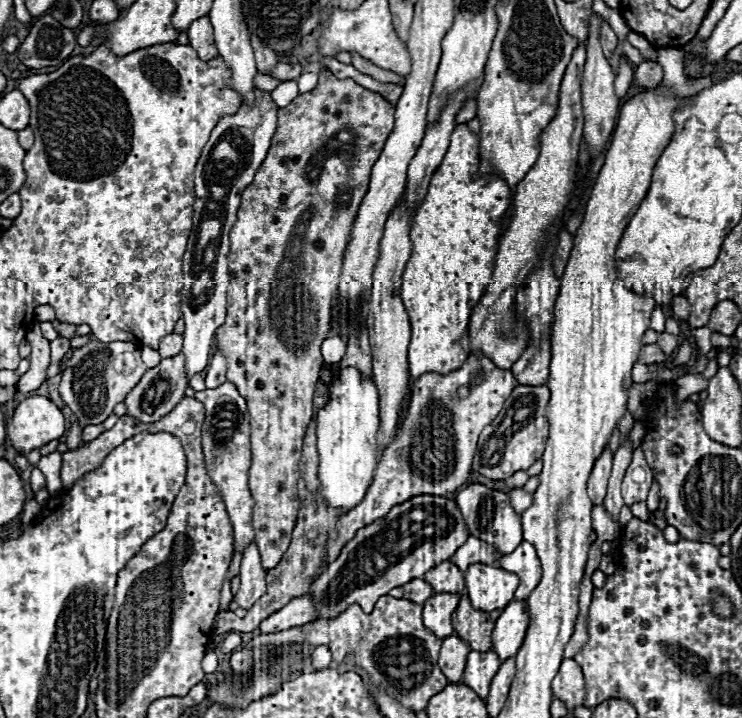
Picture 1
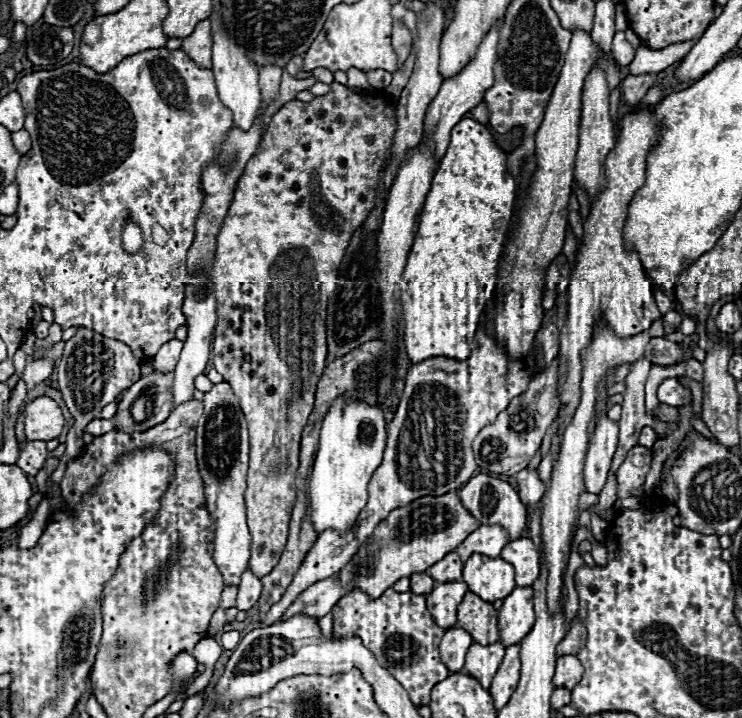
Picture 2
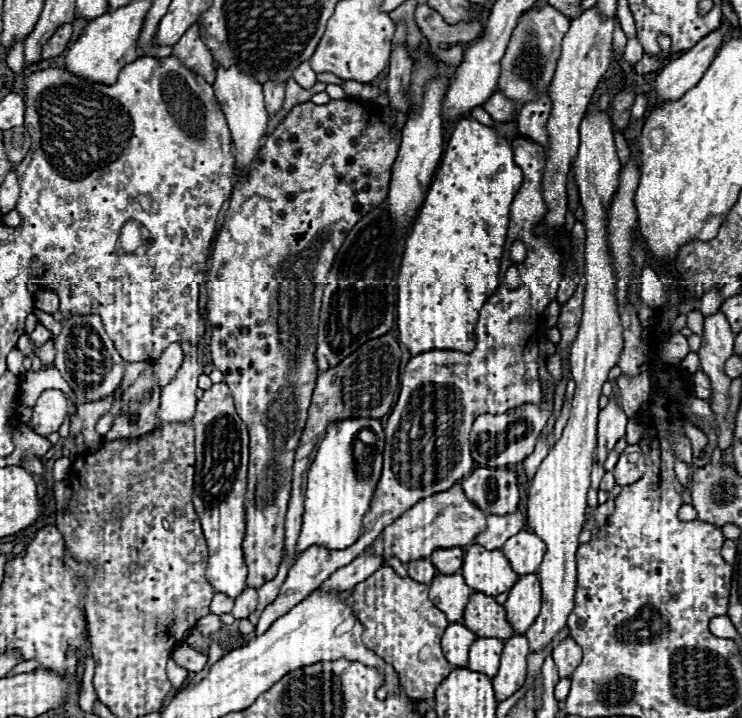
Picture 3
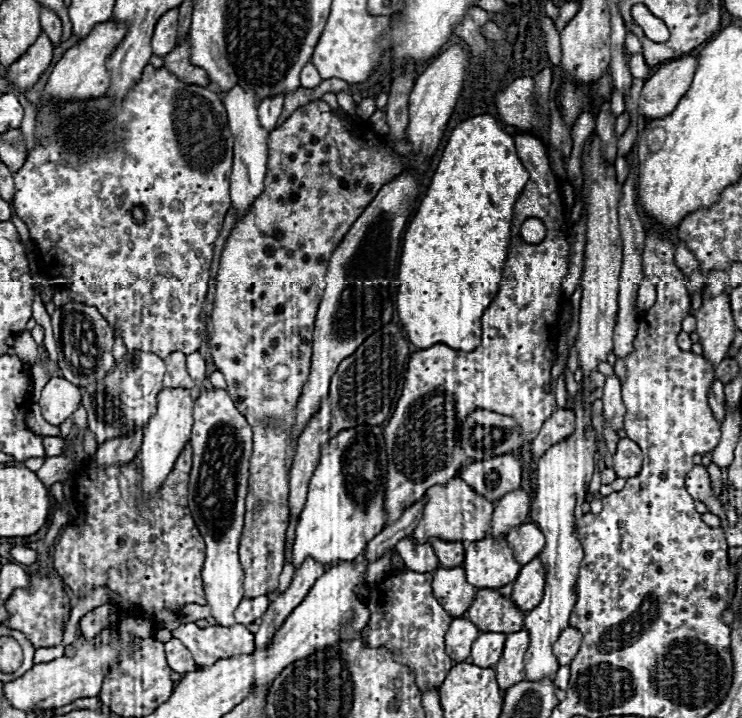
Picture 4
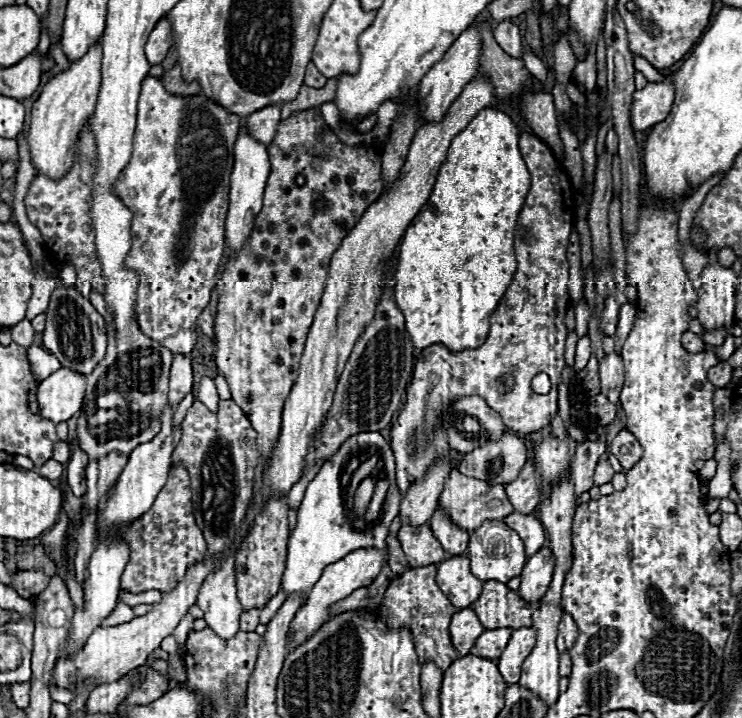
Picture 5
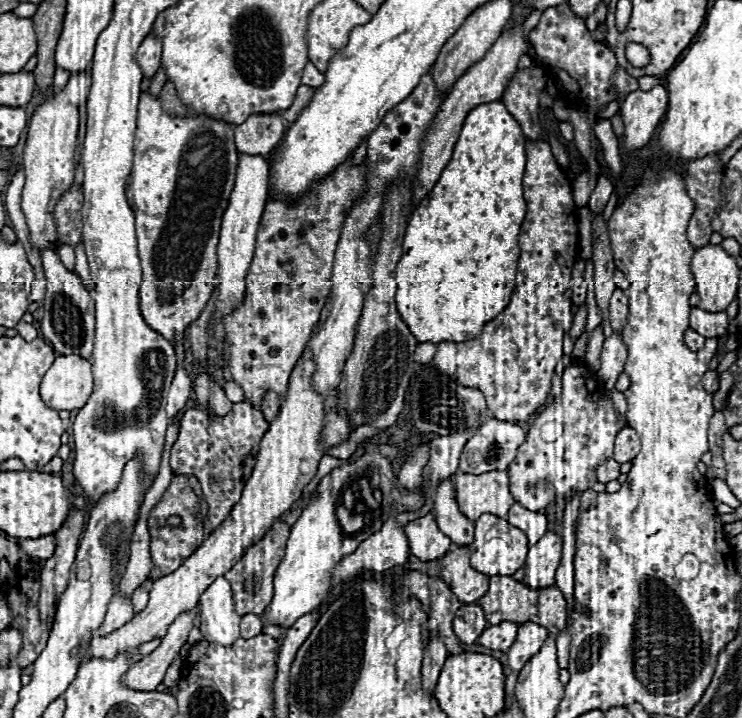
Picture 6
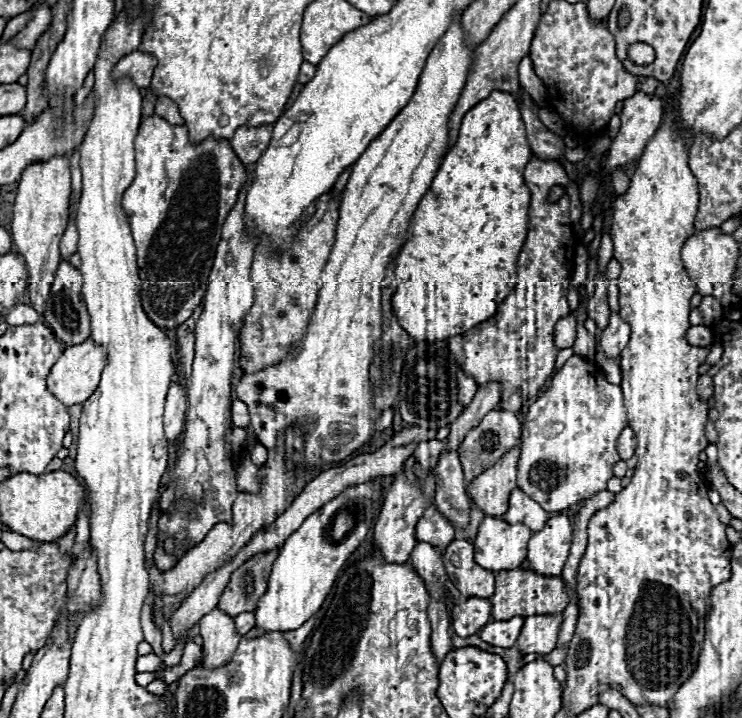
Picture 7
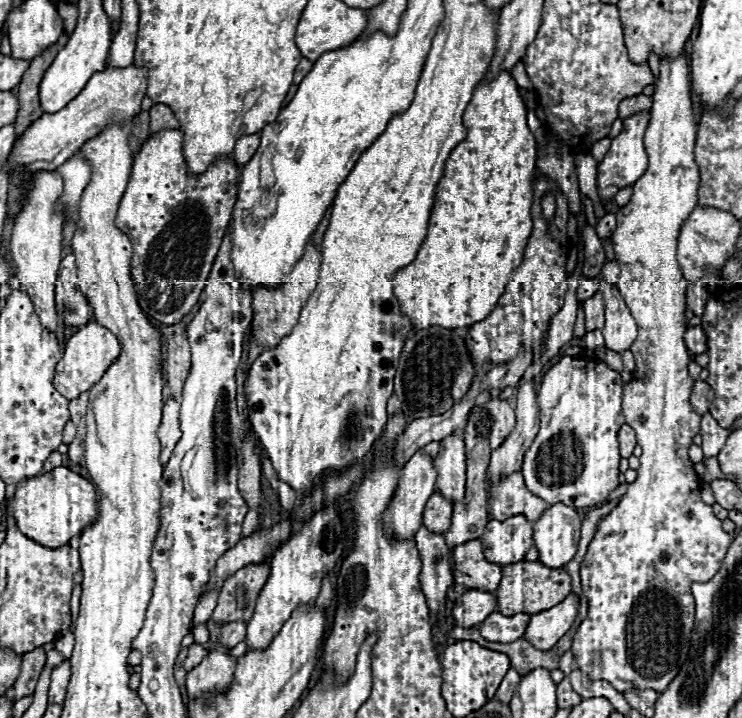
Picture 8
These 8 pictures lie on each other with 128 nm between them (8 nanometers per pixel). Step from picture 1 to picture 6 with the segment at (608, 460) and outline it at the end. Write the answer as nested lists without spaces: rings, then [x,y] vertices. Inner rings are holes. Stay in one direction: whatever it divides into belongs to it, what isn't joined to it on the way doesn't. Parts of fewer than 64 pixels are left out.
[[[612,334],[610,338],[604,340],[604,348],[602,348],[602,366],[598,370],[598,376],[604,382],[606,390],[612,390],[616,384],[618,374],[624,370],[624,360],[626,360],[626,344],[622,340],[622,334]]]

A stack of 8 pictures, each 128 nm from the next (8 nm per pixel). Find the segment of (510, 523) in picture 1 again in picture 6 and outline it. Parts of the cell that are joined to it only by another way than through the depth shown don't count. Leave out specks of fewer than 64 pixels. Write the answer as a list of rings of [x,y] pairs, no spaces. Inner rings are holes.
[[[488,418],[466,442],[460,456],[460,470],[466,474],[506,470],[516,458],[516,448],[524,442],[524,436],[522,426]]]

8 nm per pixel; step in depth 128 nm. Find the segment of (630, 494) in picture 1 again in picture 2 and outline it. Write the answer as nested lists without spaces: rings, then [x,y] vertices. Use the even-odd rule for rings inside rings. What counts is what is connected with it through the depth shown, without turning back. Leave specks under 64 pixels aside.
[[[626,458],[622,462],[622,466],[618,468],[618,472],[616,472],[616,478],[618,478],[618,496],[626,498],[626,496],[630,496],[630,492],[634,488],[640,488],[644,484],[644,478],[646,478],[648,470],[650,470],[650,464],[644,464],[644,466],[638,468],[638,466],[634,466],[630,462],[630,458]]]

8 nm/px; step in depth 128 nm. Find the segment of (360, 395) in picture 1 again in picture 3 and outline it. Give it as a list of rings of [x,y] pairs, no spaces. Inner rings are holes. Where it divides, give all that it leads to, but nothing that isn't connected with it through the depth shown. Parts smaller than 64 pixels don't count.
[[[342,420],[328,426],[328,432],[320,442],[316,458],[308,470],[304,522],[296,544],[298,554],[310,546],[344,550],[358,540],[362,534],[362,518],[370,510],[370,502],[382,472],[382,450],[384,430],[380,420]],[[358,462],[372,462],[372,472],[368,476],[358,476]]]

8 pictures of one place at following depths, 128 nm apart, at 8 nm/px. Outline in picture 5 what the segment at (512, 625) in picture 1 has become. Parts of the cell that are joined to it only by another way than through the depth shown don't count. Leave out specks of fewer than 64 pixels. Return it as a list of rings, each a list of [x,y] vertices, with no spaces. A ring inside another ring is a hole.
[[[544,546],[542,550],[538,550],[528,558],[520,574],[522,578],[518,588],[520,596],[528,602],[540,600],[546,594],[548,584],[552,582],[552,574],[554,574],[554,556],[552,556],[552,550]]]

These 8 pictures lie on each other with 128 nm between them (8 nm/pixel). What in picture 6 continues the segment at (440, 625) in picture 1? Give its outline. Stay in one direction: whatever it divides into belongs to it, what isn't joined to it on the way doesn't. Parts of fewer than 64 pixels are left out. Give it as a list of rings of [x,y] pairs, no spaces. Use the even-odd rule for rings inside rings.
[[[454,546],[442,556],[442,580],[460,602],[472,604],[488,592],[488,576],[470,566],[470,550]]]

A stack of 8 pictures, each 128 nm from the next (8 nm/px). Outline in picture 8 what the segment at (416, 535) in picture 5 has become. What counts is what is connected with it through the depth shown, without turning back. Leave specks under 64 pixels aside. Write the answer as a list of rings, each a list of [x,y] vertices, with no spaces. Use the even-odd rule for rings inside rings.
[[[438,490],[430,496],[424,508],[424,526],[430,532],[444,534],[452,522],[452,502],[446,500]]]

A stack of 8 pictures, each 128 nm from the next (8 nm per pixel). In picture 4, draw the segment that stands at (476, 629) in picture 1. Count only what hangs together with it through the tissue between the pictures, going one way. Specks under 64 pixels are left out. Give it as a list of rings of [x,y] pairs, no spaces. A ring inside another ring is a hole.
[[[482,588],[466,616],[480,628],[480,632],[512,634],[524,628],[526,612],[518,610],[516,604],[502,596],[496,588]]]

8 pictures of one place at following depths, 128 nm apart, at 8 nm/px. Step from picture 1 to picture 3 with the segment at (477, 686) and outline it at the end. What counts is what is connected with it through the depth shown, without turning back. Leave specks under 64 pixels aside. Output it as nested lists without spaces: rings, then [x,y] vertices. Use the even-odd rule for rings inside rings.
[[[478,638],[470,648],[468,668],[494,678],[498,672],[502,646],[504,646],[504,640],[500,638]]]

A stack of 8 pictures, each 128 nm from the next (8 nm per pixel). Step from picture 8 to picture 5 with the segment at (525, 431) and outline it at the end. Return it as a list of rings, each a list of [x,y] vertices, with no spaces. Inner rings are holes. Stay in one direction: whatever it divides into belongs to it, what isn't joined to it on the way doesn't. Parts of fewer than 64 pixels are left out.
[[[456,468],[450,472],[442,496],[440,496],[440,504],[446,512],[450,512],[448,516],[460,526],[466,528],[468,532],[474,532],[484,520],[496,518],[496,520],[504,520],[514,508],[510,504],[510,500],[506,498],[504,486],[502,484],[488,484],[486,480],[476,480],[470,476],[460,474]]]

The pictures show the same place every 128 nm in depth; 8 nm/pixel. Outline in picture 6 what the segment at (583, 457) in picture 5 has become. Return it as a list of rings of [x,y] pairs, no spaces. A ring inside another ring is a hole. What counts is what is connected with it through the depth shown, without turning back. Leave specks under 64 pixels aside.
[[[576,492],[570,502],[566,504],[562,520],[563,551],[560,561],[560,568],[556,574],[556,586],[562,590],[570,614],[578,608],[574,600],[574,556],[576,549],[576,536],[574,536],[574,522],[578,516],[578,502],[580,502],[580,492]]]

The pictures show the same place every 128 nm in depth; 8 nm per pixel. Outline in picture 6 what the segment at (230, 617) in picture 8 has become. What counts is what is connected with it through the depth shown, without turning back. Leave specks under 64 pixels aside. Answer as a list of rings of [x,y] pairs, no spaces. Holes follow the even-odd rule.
[[[276,520],[276,524],[266,532],[266,536],[256,542],[252,548],[246,550],[246,554],[242,556],[242,560],[236,562],[236,566],[224,574],[224,578],[232,584],[232,598],[234,598],[234,606],[236,612],[240,616],[252,612],[252,614],[262,614],[264,608],[270,604],[272,600],[272,578],[274,572],[284,556],[284,546],[288,540],[290,528],[284,524],[284,520]]]

